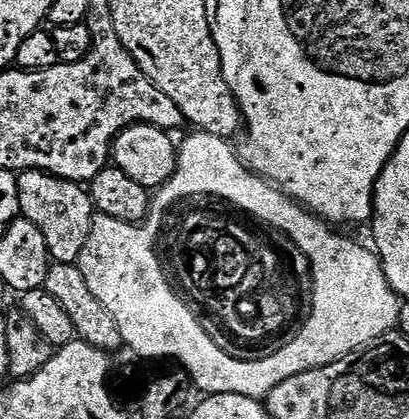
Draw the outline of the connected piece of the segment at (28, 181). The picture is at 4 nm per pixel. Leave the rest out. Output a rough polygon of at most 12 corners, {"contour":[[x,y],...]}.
{"contour":[[43,170],[19,174],[19,212],[52,263],[78,263],[91,195]]}

